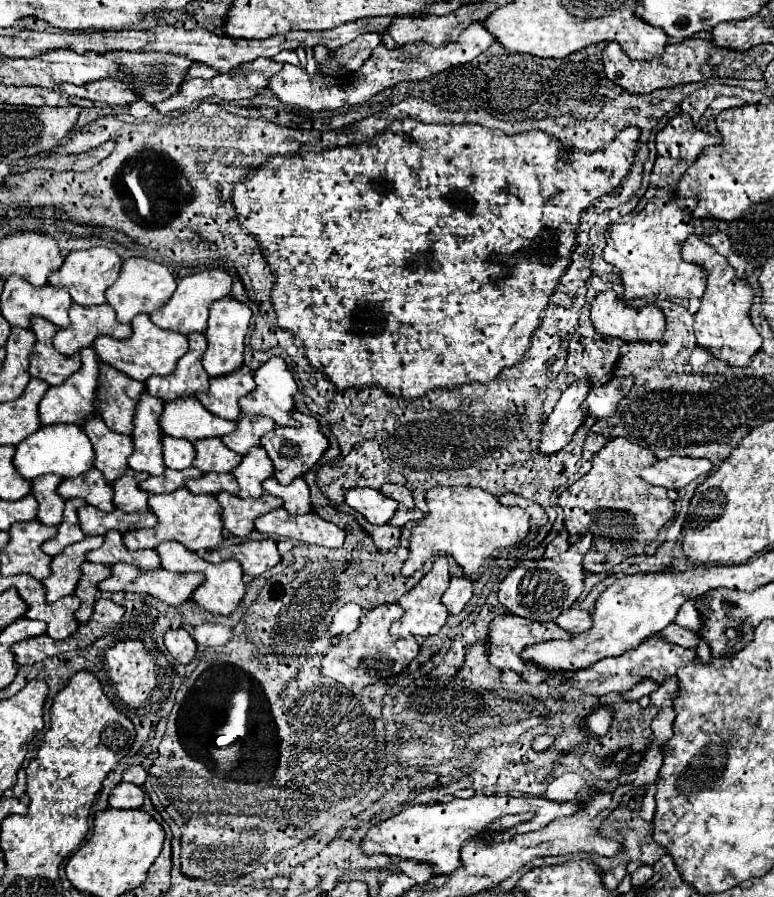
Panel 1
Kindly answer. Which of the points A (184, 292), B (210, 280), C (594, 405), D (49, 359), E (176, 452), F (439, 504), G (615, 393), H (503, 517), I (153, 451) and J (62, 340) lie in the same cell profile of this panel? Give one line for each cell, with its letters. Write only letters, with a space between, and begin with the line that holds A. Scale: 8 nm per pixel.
A B
C G
D
E
F H
I
J

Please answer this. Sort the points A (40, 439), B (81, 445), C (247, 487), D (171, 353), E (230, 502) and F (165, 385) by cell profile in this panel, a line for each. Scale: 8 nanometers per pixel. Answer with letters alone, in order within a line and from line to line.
A B
C
D
E
F

